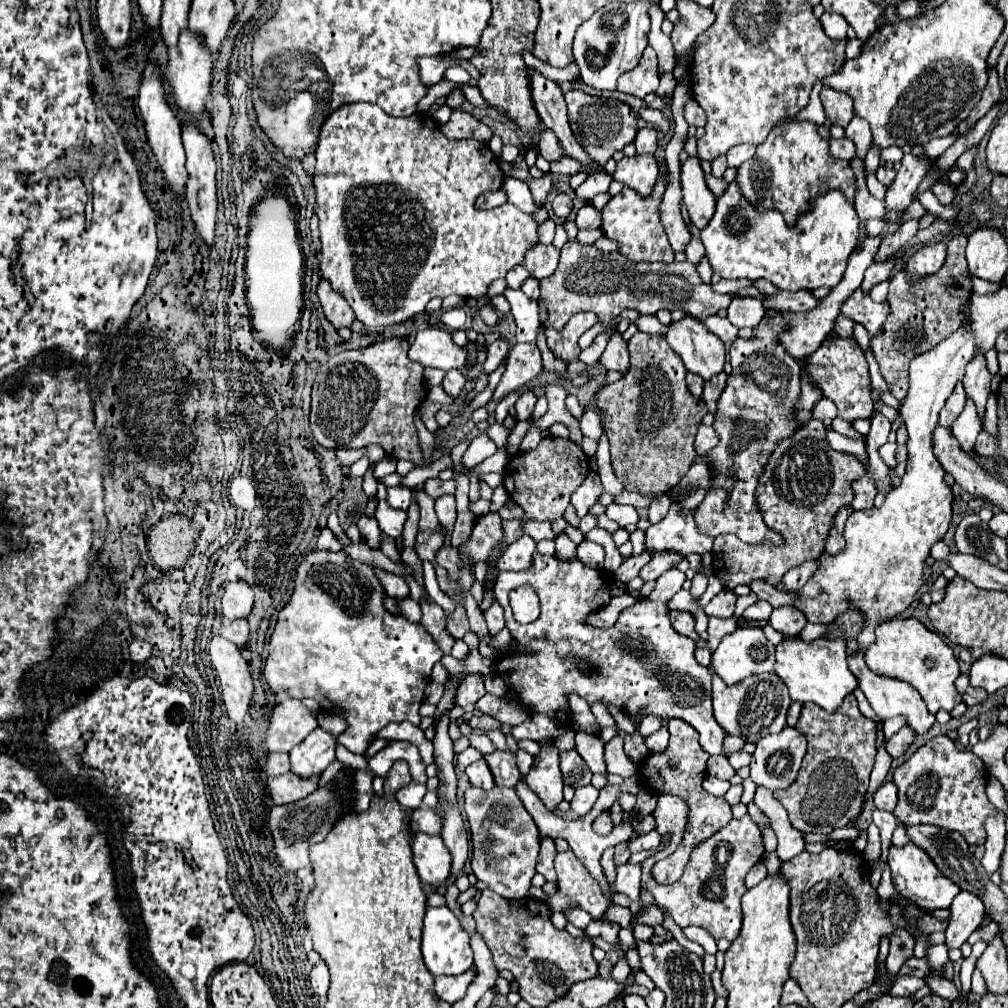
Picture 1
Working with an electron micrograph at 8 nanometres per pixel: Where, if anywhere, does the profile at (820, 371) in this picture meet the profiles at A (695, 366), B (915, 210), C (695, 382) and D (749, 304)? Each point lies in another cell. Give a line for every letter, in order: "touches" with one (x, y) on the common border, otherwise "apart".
A: apart
B: apart
C: apart
D: apart

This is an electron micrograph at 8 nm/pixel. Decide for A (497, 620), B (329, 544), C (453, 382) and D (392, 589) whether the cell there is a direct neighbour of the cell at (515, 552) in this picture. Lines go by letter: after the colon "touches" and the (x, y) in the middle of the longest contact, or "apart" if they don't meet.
A: apart
B: apart
C: apart
D: apart

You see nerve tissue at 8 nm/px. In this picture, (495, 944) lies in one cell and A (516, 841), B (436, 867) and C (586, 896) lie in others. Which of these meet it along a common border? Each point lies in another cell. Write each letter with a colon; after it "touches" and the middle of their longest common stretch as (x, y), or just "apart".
A: touches (511, 898)
B: apart
C: touches (547, 906)

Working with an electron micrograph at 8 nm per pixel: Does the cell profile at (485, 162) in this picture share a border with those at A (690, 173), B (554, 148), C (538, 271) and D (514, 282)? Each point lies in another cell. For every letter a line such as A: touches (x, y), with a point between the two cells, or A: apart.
A: apart
B: apart
C: touches (527, 252)
D: touches (512, 268)

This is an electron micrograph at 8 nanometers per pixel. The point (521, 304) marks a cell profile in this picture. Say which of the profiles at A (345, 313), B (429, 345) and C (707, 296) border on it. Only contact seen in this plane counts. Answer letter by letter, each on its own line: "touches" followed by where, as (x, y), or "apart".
A: apart
B: apart
C: touches (538, 314)

